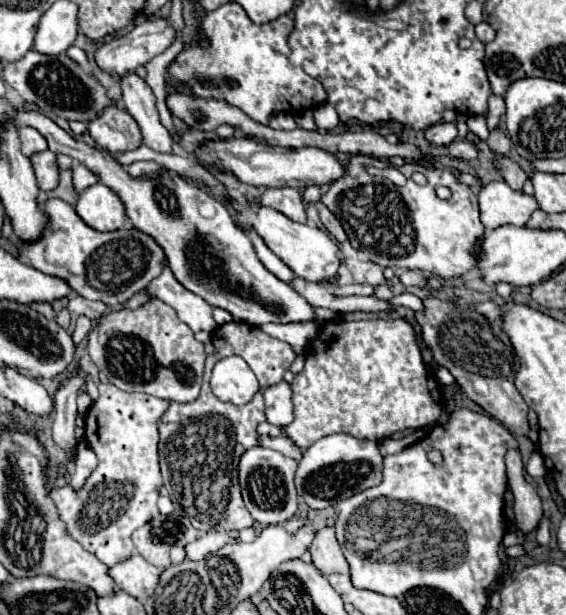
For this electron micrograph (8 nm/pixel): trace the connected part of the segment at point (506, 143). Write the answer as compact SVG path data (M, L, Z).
M500 126L494 128L494 130L490 130L490 136L488 136L486 142L488 142L488 146L490 146L496 154L508 154L508 150L510 150L510 146L512 146L508 134L506 134Z

